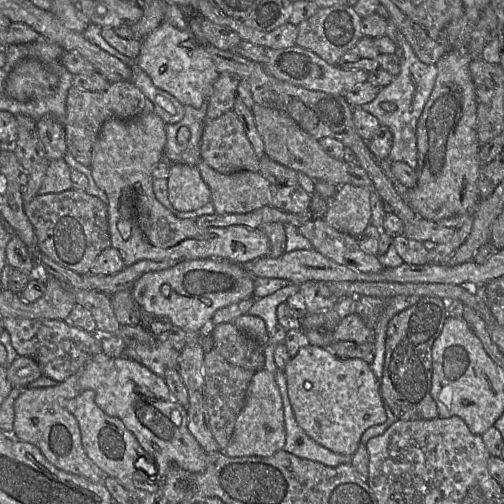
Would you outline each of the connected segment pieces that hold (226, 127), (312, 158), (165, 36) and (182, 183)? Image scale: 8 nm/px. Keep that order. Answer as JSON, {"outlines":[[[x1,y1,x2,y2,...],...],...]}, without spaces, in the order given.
{"outlines":[[[232,110,205,122,200,143,200,156,210,167,222,174,259,171,260,159,255,154,242,122]],[[254,104,251,108,257,130,264,143,264,152,273,161,306,174,314,181,325,181,341,186,351,184,374,189,367,172,358,163,347,163,329,156,319,141,304,131,286,112]],[[165,21,141,41,135,62,157,88,171,94,184,106,196,109,209,101,220,75,212,57,190,29,180,30]],[[173,163,167,178,168,198,181,212,197,210,211,201,211,192,196,166]]]}

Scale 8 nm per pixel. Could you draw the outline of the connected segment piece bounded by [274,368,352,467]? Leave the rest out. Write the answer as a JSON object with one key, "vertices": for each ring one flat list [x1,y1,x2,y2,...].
{"vertices":[[278,368,274,373,282,398,286,441,283,451,302,459,320,462,329,467,350,464,352,456,336,454,311,439,297,424,288,398,287,381,284,372]]}

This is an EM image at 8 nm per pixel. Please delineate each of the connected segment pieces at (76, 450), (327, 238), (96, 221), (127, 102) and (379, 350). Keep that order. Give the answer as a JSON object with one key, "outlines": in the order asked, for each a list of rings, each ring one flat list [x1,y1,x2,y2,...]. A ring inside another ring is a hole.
{"outlines":[[[79,373,73,374,51,387,23,389,14,401,13,434,23,442,34,444,47,461,56,468,82,476,94,483,104,483,107,475,87,456,82,445,78,421,65,407,67,400,76,397,82,390,78,383,78,376]],[[315,218,298,227,298,232,324,257,364,273,376,273,385,267,378,257,364,252,355,237,331,227,323,218]],[[85,191,37,195,24,205,24,211,34,229,38,250,78,274,88,274,100,253,111,247,107,204]],[[131,81,110,83,105,91,82,91,75,87,68,90,66,115,62,123,67,151,82,165,90,167,92,149,103,124,110,119,131,119,154,113,152,102]],[[357,296,354,314,359,315,366,325,375,330,374,343,375,358,370,365,379,381,383,374,386,348,386,329,388,322,397,313,414,305,420,297,395,296,392,298,378,298,372,296]]]}

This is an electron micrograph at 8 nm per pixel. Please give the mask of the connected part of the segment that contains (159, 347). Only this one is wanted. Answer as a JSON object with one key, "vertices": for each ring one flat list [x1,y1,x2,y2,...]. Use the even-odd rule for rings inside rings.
{"vertices":[[153,336,149,346,126,347,123,357,144,365,164,379,169,369,177,369,180,352,168,341]]}

